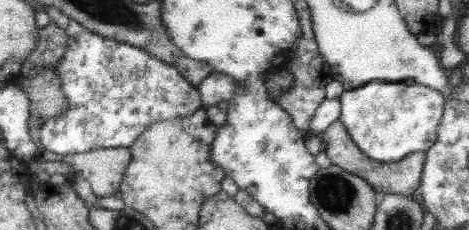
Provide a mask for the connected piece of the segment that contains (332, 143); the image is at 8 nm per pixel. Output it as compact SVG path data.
M339 119L332 122L320 135L322 151L325 152L331 165L341 167L343 170L360 176L365 182L369 182L378 193L395 193L400 195L414 196L415 190L420 186L420 176L423 172L424 157L423 151L408 154L401 161L377 162L369 158L352 141L344 124Z

